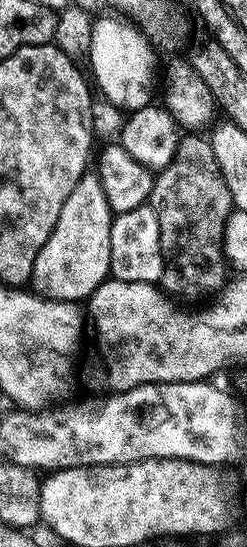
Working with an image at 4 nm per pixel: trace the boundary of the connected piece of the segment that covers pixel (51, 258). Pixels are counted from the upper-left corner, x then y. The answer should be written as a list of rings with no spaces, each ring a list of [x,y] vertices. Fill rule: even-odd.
[[[84,174],[78,185],[74,185],[74,193],[66,197],[66,205],[62,205],[62,213],[58,213],[58,225],[54,225],[54,233],[46,237],[46,245],[42,245],[34,261],[31,290],[37,296],[61,303],[75,304],[78,299],[87,300],[92,296],[112,270],[110,229],[113,218],[100,180],[95,174]]]

